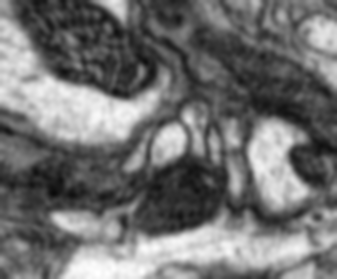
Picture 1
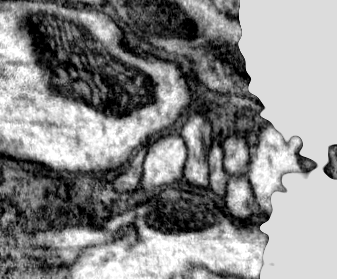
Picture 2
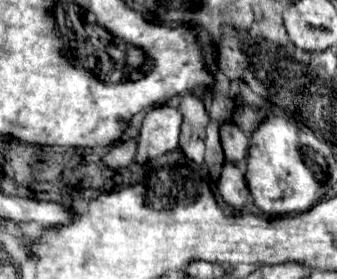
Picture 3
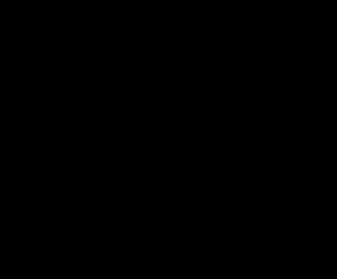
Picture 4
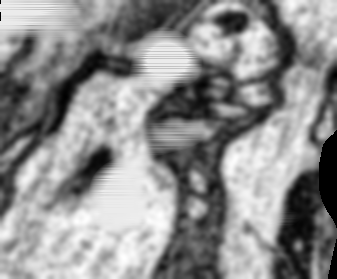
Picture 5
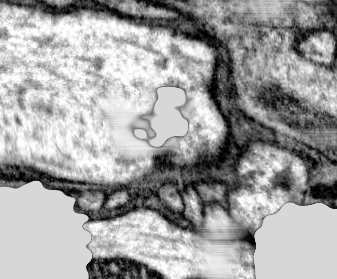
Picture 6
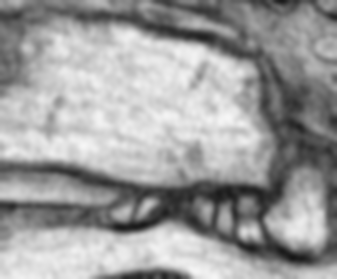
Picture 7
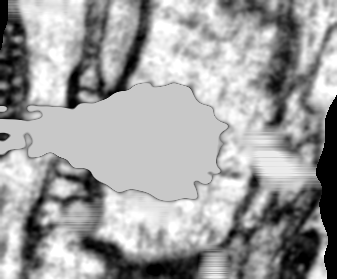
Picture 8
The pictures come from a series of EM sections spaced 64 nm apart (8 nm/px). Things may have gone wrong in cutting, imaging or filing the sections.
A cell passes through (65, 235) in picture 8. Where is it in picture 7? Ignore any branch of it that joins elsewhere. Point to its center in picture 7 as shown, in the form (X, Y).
(298, 223)

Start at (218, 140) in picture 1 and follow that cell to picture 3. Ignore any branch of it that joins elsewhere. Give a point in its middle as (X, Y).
(215, 158)

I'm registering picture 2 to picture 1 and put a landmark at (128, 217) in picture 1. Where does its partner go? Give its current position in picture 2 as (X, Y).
(139, 219)

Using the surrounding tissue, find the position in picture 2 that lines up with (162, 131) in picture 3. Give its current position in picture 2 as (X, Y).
(164, 165)

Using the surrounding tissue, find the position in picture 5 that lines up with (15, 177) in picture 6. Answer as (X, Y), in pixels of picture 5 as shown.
(157, 277)

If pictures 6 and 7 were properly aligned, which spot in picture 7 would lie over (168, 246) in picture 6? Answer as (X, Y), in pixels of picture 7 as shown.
(197, 252)

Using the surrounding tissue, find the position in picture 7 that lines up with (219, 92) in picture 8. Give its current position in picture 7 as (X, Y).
(116, 82)

